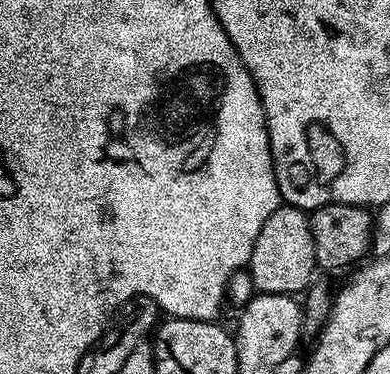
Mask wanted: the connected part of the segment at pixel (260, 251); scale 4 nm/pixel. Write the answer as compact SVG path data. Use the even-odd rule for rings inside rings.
M280 204L279 208L273 211L273 215L265 219L265 227L261 227L253 243L249 262L252 286L260 293L297 295L309 287L316 267L308 214L294 205Z

